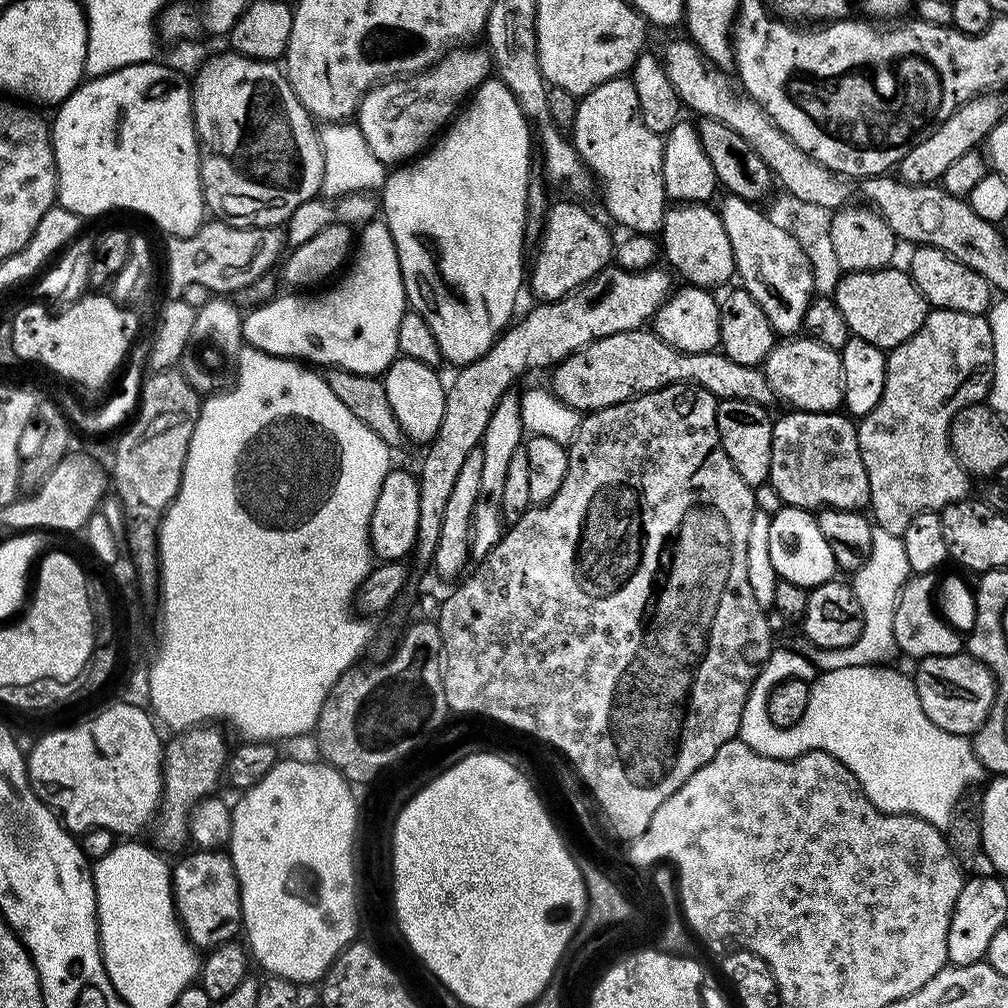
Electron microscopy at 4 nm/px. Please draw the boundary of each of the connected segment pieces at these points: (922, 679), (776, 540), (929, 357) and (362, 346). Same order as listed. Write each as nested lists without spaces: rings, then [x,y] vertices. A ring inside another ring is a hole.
[[[967,654],[925,656],[914,671],[916,693],[926,718],[950,734],[971,737],[984,725],[996,697],[996,677],[982,662]]]
[[[807,508],[780,509],[770,522],[770,562],[781,580],[789,580],[806,589],[817,588],[833,579],[838,569],[836,559],[830,550],[830,542],[822,538],[816,516]]]
[[[937,308],[929,311],[920,329],[906,342],[902,342],[902,346],[891,349],[887,353],[887,358],[886,386],[882,390],[882,398],[878,402],[878,406],[874,406],[874,410],[870,410],[870,414],[866,414],[859,421],[856,433],[858,434],[858,450],[862,450],[862,466],[866,466],[866,478],[870,478],[868,503],[871,519],[876,526],[882,527],[887,533],[903,537],[906,526],[910,526],[910,518],[923,512],[939,512],[940,509],[950,506],[954,502],[969,499],[968,483],[970,483],[970,477],[952,452],[948,431],[950,430],[950,422],[954,418],[954,414],[958,414],[958,410],[989,399],[992,390],[992,375],[994,374],[994,334],[990,330],[987,315],[975,316],[974,314],[962,314],[954,310]]]
[[[391,238],[383,239],[357,239],[346,271],[335,283],[328,286],[333,288],[325,287],[311,294],[288,294],[292,296],[276,294],[260,302],[253,312],[245,311],[243,313],[245,345],[262,350],[271,356],[283,356],[285,360],[307,362],[312,366],[324,364],[325,369],[345,368],[354,374],[375,377],[383,374],[392,361],[397,359],[400,351],[398,325],[402,323],[402,314],[406,310],[404,279],[398,266],[398,250]]]

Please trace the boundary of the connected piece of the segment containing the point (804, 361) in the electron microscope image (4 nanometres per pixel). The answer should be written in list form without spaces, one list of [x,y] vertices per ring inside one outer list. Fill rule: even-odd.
[[[800,334],[797,340],[781,339],[770,350],[762,365],[764,380],[772,392],[788,406],[802,412],[834,412],[844,403],[842,362],[837,349],[822,346],[822,342],[809,340]]]

